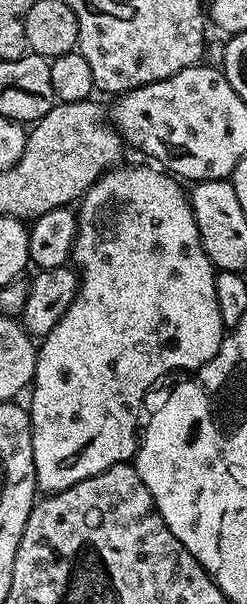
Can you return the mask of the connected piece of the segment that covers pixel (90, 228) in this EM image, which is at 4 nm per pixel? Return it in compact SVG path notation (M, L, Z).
M143 164L116 166L106 172L89 190L83 199L78 201L77 215L79 225L75 235L75 250L73 264L79 274L79 292L73 298L69 310L61 314L57 326L42 337L35 353L35 379L29 403L31 418L31 437L33 438L33 466L35 467L35 483L38 491L43 494L60 492L85 478L93 478L114 464L130 461L137 451L137 428L135 432L135 415L143 404L143 395L158 382L162 376L175 372L178 368L198 370L221 346L225 329L221 322L221 310L217 310L217 286L215 273L217 271L211 259L201 246L201 234L197 234L197 222L193 218L191 197L188 189L176 177L160 170L158 167L146 168Z

